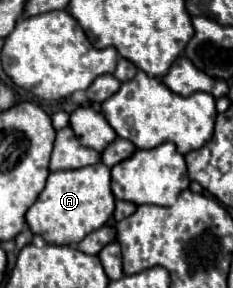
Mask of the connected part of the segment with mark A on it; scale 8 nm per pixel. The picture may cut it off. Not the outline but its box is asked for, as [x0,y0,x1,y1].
[26,163,114,245]

